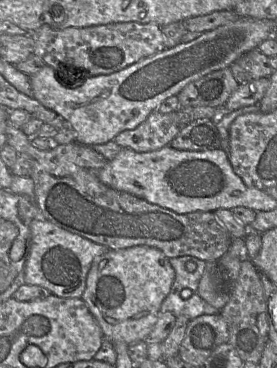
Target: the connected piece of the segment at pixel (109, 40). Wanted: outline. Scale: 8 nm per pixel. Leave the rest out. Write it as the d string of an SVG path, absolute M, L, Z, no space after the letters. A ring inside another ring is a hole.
M129 21L62 30L44 24L26 33L29 33L33 40L33 53L54 69L57 79L60 77L60 71L71 71L72 79L68 80L79 81L77 85L86 77L118 72L166 49L161 27L155 23Z

